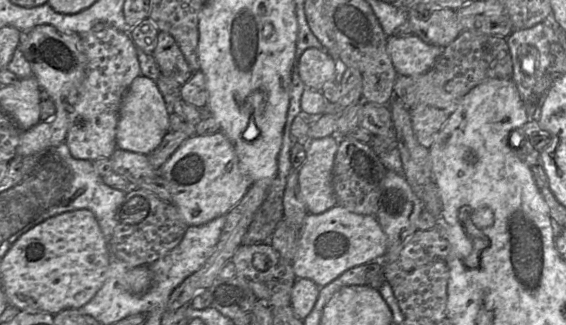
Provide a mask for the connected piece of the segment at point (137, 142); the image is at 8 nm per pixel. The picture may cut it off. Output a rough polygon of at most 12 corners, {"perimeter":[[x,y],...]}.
{"perimeter":[[140,74],[122,100],[117,148],[148,155],[168,131],[154,80]]}

